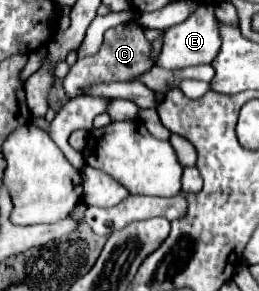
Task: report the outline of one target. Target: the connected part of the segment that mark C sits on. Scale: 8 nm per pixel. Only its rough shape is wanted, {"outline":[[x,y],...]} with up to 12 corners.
{"outline":[[138,22],[110,28],[94,56],[78,58],[68,98],[94,82],[128,82],[152,68]]}

